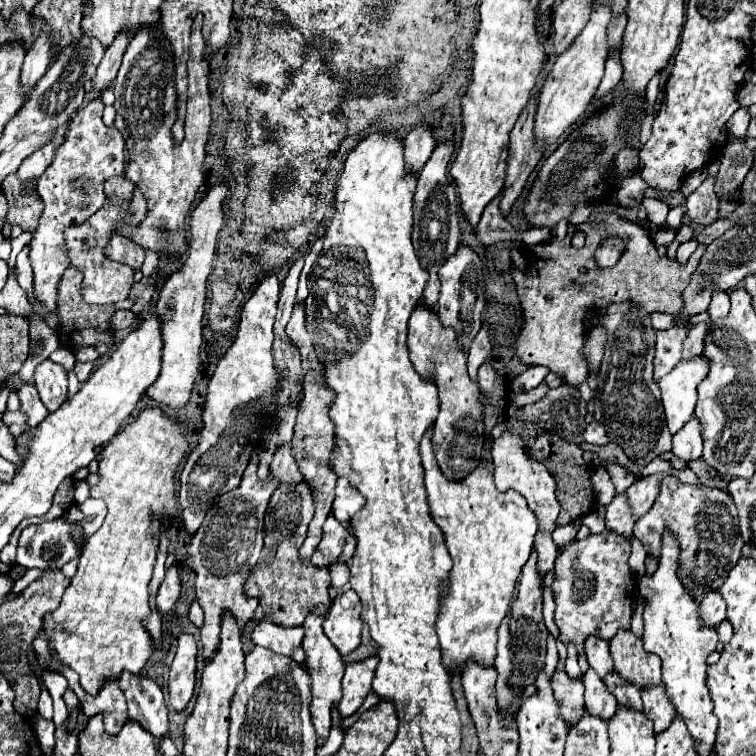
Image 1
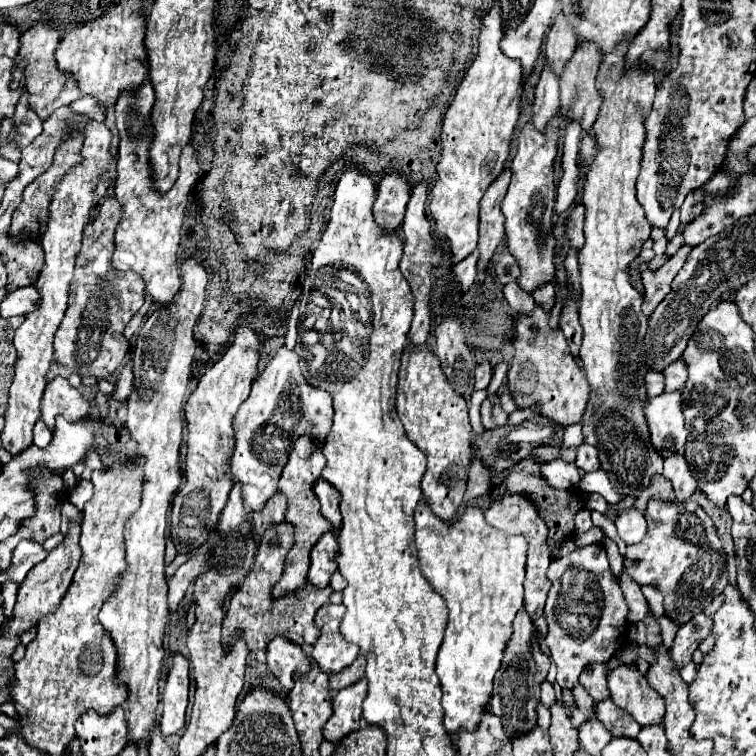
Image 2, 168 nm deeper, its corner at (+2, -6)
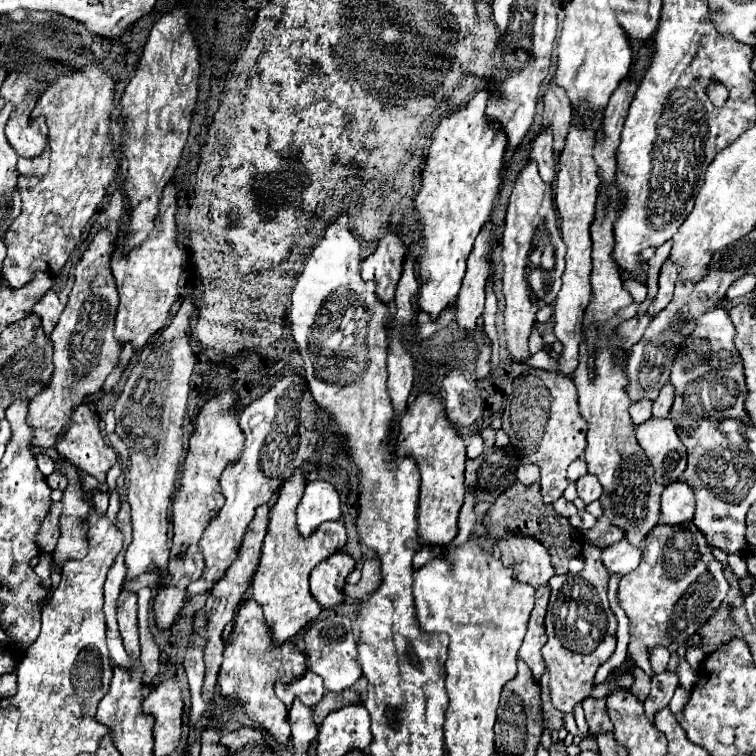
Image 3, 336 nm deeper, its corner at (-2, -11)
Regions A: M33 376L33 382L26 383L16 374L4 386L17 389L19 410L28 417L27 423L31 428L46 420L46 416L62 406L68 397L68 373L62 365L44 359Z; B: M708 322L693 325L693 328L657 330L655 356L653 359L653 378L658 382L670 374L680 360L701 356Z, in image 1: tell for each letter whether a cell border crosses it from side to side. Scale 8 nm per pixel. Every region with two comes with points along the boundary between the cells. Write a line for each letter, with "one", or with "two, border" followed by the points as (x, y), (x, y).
A: two, border (33, 381), (41, 403), (49, 412)
B: two, border (687, 330), (681, 347), (682, 359)

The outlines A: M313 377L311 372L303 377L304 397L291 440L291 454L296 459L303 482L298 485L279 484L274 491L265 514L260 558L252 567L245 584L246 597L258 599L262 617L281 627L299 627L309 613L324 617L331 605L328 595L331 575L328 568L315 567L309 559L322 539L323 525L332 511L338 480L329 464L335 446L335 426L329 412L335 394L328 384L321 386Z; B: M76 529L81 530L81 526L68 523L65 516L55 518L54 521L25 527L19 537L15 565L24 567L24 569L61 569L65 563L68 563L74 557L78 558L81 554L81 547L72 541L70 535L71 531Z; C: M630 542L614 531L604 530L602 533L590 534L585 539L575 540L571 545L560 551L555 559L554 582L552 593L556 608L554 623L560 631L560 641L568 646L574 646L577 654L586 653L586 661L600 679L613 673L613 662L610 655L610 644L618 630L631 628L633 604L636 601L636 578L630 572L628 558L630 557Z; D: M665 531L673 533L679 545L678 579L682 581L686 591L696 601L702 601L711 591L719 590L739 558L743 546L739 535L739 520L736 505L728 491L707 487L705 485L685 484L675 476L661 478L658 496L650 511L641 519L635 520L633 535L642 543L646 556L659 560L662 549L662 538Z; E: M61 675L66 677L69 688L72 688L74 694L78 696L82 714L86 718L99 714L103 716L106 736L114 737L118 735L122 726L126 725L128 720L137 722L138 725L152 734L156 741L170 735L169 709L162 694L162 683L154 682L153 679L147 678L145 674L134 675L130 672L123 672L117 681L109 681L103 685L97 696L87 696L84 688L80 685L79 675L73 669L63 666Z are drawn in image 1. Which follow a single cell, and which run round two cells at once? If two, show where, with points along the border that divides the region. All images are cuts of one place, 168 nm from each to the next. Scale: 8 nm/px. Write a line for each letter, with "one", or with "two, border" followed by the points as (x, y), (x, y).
A: two, border (303, 481), (312, 494), (314, 511), (307, 525), (305, 539), (297, 553), (308, 562)
B: one
C: two, border (608, 642), (598, 636), (590, 635), (585, 639), (582, 646), (583, 649)
D: one
E: two, border (117, 681), (126, 702), (126, 714), (129, 719)

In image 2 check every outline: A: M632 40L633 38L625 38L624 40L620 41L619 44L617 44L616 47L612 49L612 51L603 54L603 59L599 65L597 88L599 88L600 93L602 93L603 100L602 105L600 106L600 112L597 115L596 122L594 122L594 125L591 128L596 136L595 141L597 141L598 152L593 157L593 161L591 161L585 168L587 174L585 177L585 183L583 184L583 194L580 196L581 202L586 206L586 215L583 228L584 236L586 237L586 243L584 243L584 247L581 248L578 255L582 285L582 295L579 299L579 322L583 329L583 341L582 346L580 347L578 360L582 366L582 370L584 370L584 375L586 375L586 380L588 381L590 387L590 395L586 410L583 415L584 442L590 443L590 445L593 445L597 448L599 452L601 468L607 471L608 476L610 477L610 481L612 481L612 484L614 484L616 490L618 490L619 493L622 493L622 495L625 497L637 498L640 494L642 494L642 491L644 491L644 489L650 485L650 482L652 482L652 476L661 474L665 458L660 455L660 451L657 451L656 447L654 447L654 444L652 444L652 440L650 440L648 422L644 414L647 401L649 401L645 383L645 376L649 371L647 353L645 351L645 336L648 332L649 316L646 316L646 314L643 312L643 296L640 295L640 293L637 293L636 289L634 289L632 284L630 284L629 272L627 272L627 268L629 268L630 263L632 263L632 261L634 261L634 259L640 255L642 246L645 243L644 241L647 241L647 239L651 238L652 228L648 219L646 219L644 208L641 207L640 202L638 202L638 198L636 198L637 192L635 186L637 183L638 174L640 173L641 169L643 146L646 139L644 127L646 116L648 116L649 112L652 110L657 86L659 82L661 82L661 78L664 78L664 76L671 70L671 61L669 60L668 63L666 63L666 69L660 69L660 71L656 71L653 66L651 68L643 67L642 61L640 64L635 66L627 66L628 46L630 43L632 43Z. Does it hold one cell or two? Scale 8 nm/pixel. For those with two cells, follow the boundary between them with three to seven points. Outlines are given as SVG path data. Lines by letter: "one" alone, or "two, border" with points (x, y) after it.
A: one

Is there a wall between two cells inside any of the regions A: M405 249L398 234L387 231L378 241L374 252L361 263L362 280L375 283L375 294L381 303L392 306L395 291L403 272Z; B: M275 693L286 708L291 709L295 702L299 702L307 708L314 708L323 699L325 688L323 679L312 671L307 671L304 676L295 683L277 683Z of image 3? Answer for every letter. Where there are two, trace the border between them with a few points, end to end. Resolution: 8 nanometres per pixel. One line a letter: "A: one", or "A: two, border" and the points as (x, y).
A: one
B: one

